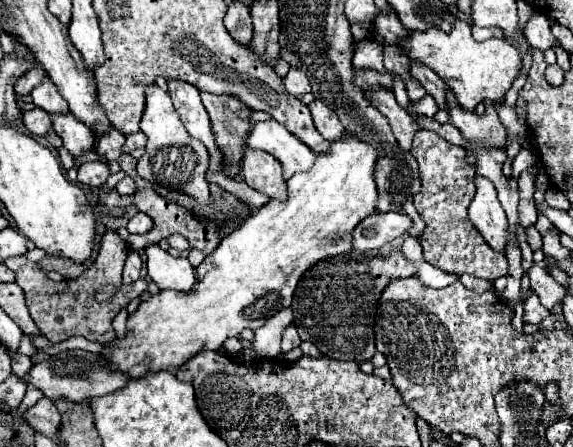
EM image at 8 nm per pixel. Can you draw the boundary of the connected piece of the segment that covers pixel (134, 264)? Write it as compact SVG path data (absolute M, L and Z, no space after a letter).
M129 250L125 270L123 270L123 284L131 284L131 282L139 280L139 272L141 272L141 258L137 252Z

